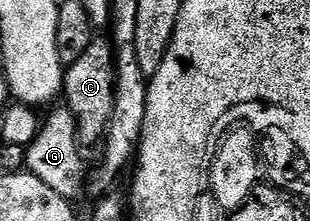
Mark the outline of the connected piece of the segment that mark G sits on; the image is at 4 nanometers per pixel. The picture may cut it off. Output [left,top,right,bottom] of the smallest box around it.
[25,104,89,203]

